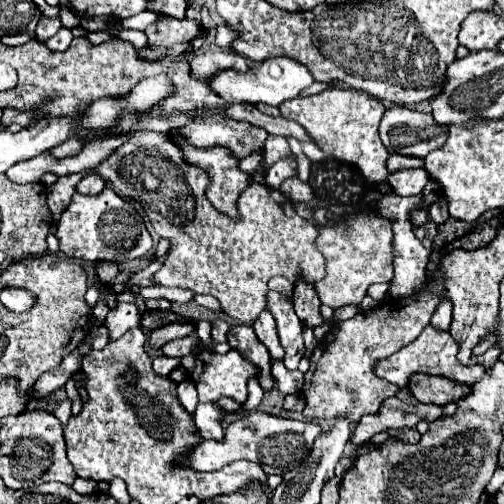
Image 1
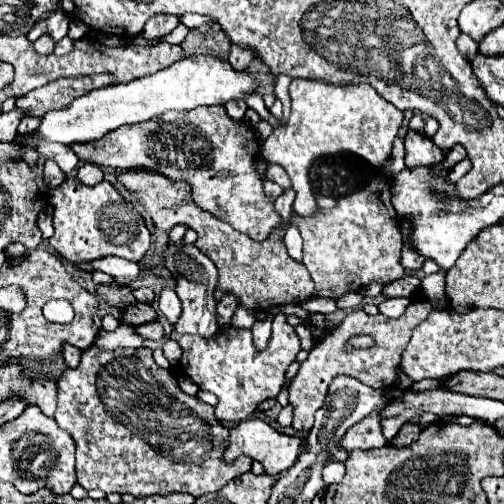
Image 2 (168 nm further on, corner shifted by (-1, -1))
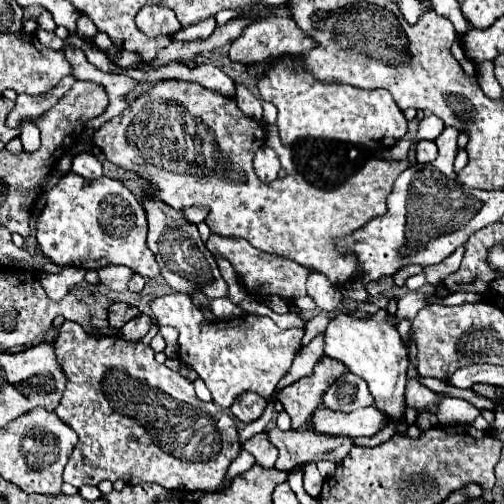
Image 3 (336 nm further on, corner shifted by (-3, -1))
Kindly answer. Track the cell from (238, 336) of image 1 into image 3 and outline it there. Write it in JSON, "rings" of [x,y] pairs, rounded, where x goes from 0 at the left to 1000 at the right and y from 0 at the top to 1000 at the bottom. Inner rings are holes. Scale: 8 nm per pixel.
{"rings":[[[478,780],[470,792],[466,792],[466,804],[458,804],[458,819],[466,831],[482,835],[482,839],[498,839],[498,835],[510,835],[522,815],[530,808],[530,792],[526,788],[514,788],[510,780]]]}

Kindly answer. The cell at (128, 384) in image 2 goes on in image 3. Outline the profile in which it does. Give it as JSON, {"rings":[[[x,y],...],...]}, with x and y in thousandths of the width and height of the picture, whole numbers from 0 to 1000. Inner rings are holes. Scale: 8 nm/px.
{"rings":[[[149,637],[121,645],[109,677],[113,716],[133,744],[133,772],[109,819],[157,863],[125,954],[145,966],[196,962],[204,950],[248,954],[252,962],[312,958],[327,970],[383,978],[391,970],[427,970],[442,958],[446,935],[474,903],[470,839],[427,800],[403,800],[383,776],[383,760],[355,736],[339,736],[308,716],[304,692],[284,677],[248,677],[236,665],[173,665]]]}

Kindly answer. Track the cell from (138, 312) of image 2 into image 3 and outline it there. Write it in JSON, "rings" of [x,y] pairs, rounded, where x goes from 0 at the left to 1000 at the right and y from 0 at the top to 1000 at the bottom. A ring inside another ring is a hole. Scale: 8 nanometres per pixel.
{"rings":[[[224,601],[212,613],[212,637],[216,637],[216,649],[224,653],[240,653],[252,637],[260,637],[272,625],[276,625],[276,613],[252,601]]]}

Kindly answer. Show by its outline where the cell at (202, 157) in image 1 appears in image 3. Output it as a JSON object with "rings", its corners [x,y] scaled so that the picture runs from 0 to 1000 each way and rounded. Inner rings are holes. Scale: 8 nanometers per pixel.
{"rings":[[[331,157],[308,165],[308,177],[300,177],[300,185],[284,185],[284,192],[268,196],[256,216],[248,216],[236,232],[212,240],[185,272],[192,296],[204,300],[220,323],[308,363],[315,391],[339,411],[415,411],[407,442],[419,462],[438,470],[478,470],[518,498],[562,506],[597,526],[625,530],[665,565],[685,565],[692,554],[704,554],[708,522],[700,506],[673,506],[665,498],[661,474],[685,470],[720,450],[728,438],[760,427],[768,415],[764,395],[776,383],[784,355],[792,351],[792,343],[815,331],[812,315],[772,319],[760,312],[744,312],[728,319],[708,343],[692,347],[677,367],[653,375],[637,375],[609,363],[589,339],[569,343],[569,351],[562,355],[522,363],[502,339],[498,298],[518,294],[526,286],[526,252],[490,232],[470,212],[466,196],[446,192],[435,181],[419,181],[399,165],[363,157]]]}

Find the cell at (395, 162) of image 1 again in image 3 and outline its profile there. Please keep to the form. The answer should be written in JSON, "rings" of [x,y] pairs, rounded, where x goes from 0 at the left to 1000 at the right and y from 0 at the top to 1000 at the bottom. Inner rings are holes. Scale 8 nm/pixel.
{"rings":[[[831,280],[827,284],[827,319],[855,323],[867,315],[867,288],[859,280]]]}

